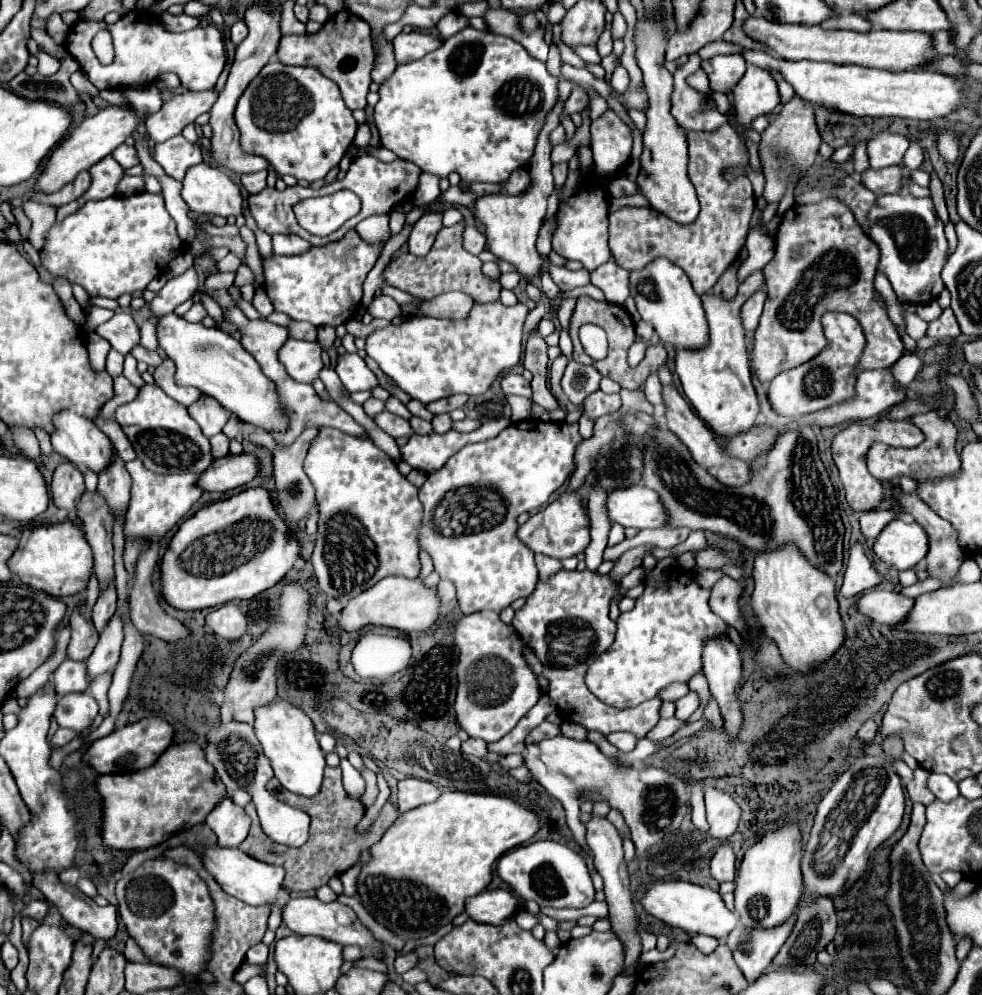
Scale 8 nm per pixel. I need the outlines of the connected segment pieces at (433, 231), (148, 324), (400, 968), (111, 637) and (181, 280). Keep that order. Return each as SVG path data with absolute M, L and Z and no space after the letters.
M424 213L412 227L408 237L408 249L412 255L426 255L442 229L442 213Z
M146 319L140 325L142 329L142 337L140 337L140 345L148 351L156 351L158 349L158 341L156 341L156 329L154 329L154 321Z
M414 951L412 953L400 953L396 957L396 961L394 961L394 969L396 969L398 975L402 975L402 973L414 969L418 963L420 963L420 959L418 959L418 955Z
M116 611L114 619L110 619L106 623L106 629L100 631L96 649L92 651L92 655L86 661L86 669L88 669L90 679L96 677L98 673L104 673L108 669L116 667L118 657L120 657L122 639L124 639L124 619Z
M186 269L186 273L168 279L168 283L160 289L160 293L150 303L154 319L172 313L186 299L192 299L196 291L198 291L198 275L194 269Z

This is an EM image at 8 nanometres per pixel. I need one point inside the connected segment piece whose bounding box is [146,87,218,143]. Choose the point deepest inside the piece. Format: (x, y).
(181, 110)

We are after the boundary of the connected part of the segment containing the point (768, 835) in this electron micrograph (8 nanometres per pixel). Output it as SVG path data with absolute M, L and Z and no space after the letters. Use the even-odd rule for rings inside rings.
M776 823L772 829L760 833L758 841L750 845L738 865L736 877L736 911L746 927L770 929L792 917L802 893L802 829L800 823Z

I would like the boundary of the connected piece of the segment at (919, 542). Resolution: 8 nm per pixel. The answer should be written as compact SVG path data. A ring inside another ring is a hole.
M910 519L890 521L876 537L874 553L886 565L906 571L916 567L928 553L928 535Z

